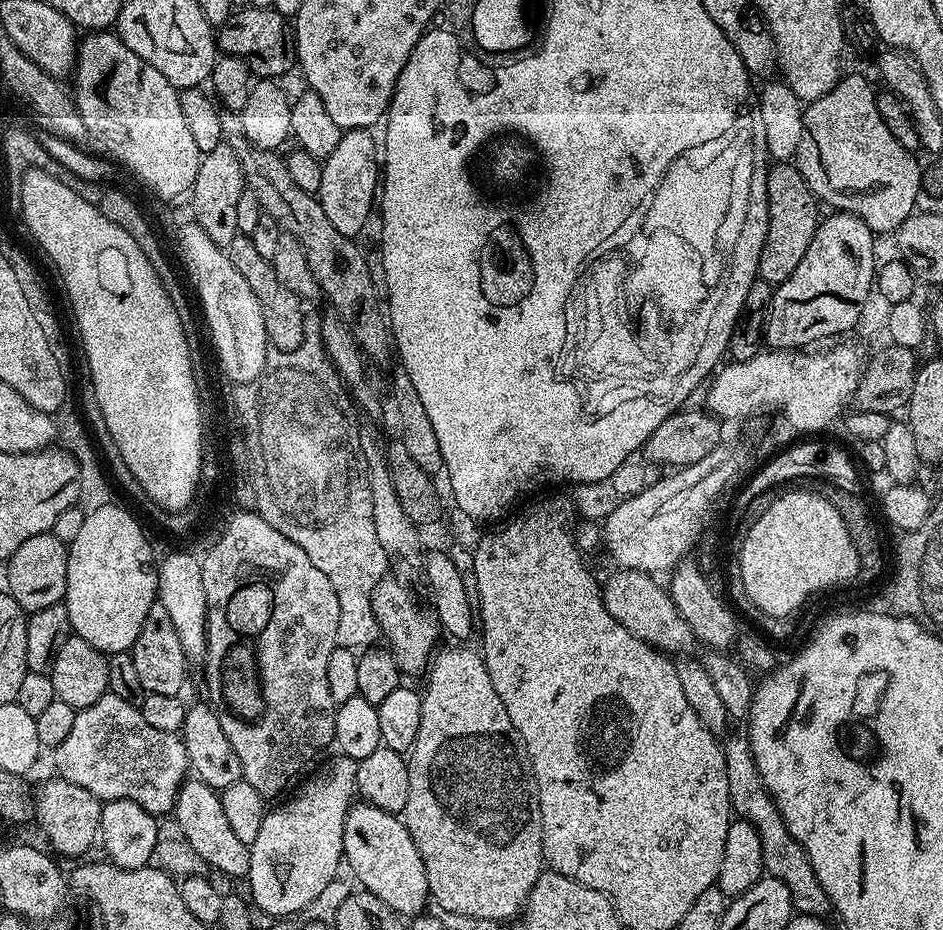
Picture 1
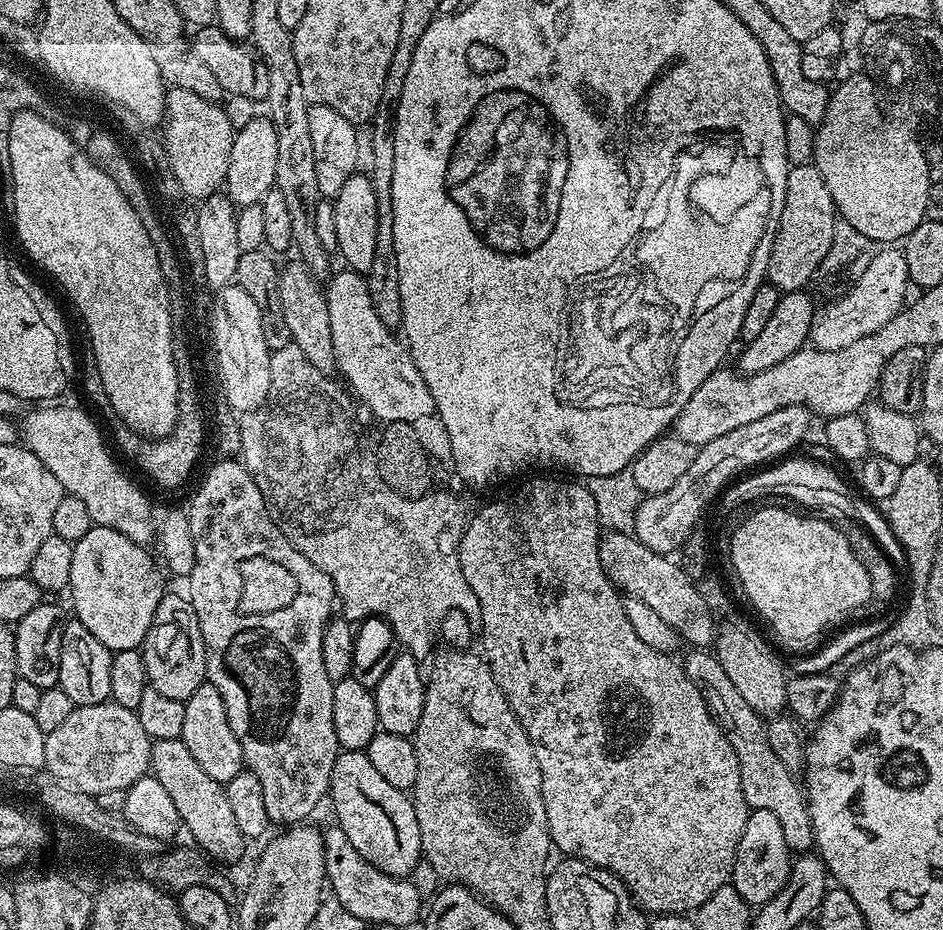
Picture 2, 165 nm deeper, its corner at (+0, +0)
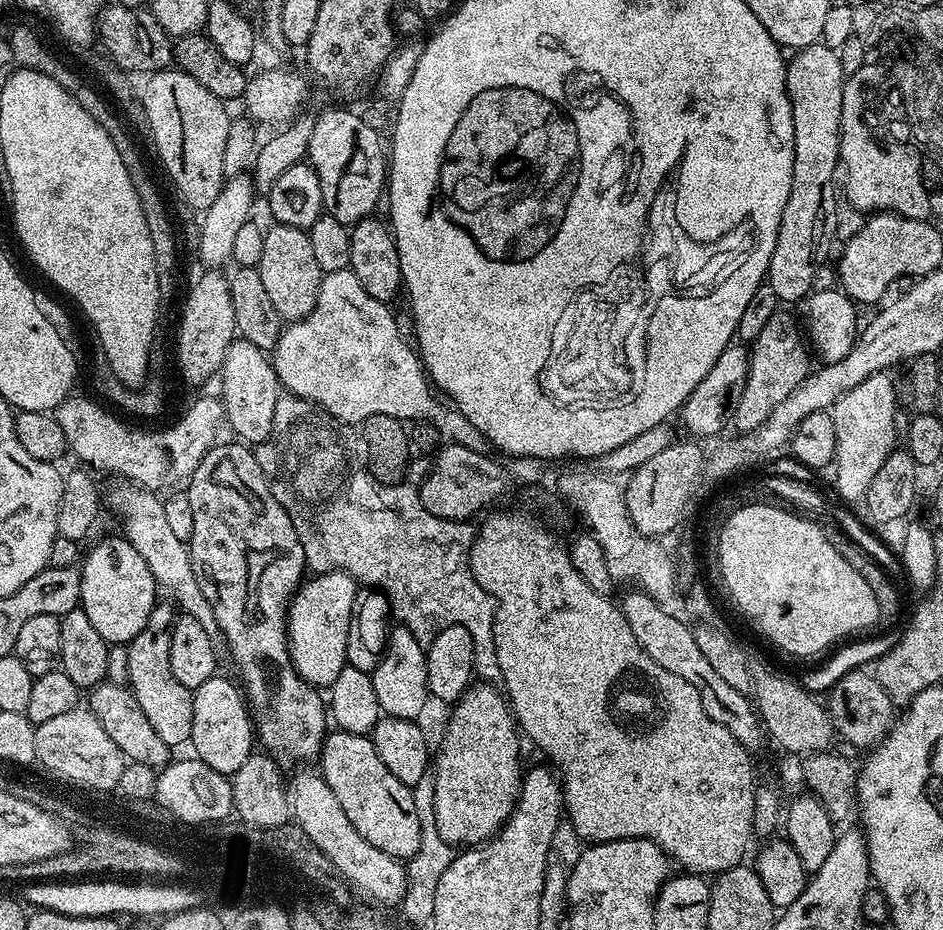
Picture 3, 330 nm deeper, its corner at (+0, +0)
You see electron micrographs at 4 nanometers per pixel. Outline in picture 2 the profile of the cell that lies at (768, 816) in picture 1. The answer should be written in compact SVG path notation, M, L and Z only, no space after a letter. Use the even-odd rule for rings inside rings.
M692 648L682 657L684 673L694 686L704 693L704 701L710 714L716 719L716 725L726 734L726 742L734 746L734 754L738 754L738 774L742 778L742 794L746 798L749 809L770 810L782 825L782 834L786 838L786 846L793 853L804 854L815 845L812 819L808 813L808 802L801 781L773 753L767 741L765 721L749 704L742 699L742 693L730 682L726 670L722 670L722 662L711 652L702 648Z

